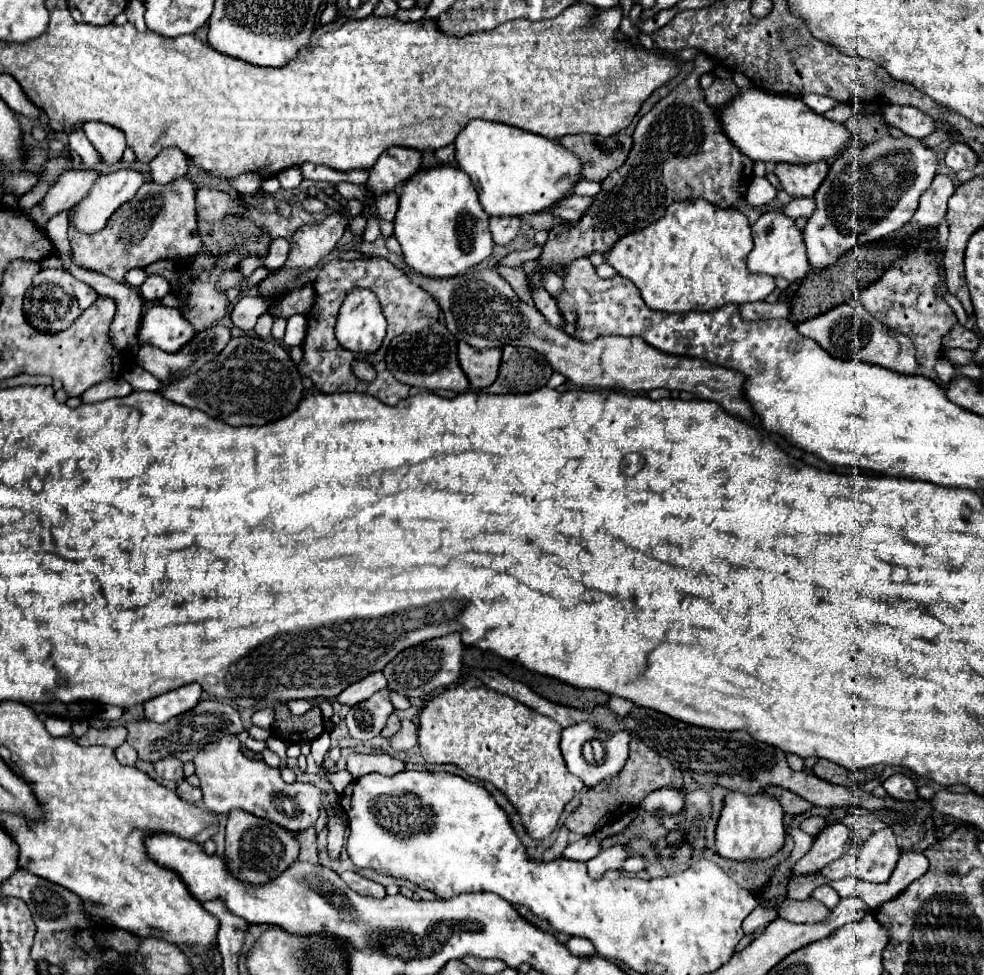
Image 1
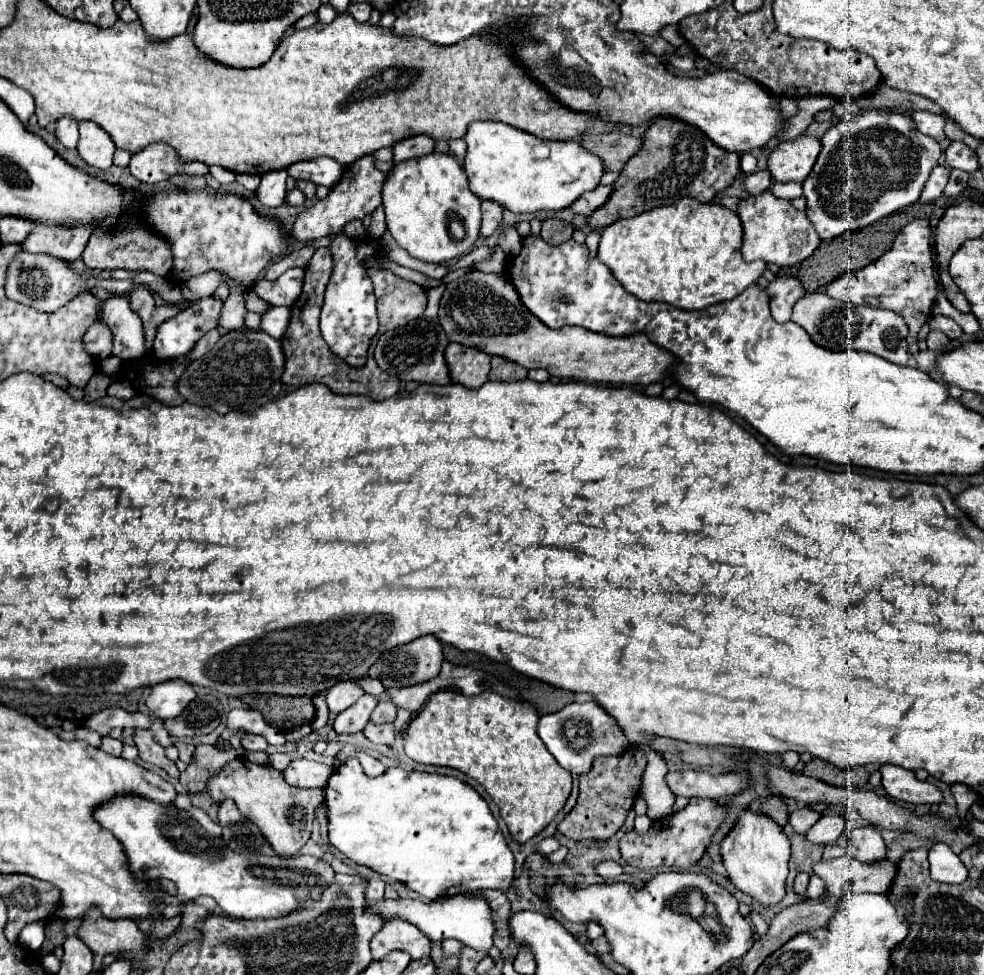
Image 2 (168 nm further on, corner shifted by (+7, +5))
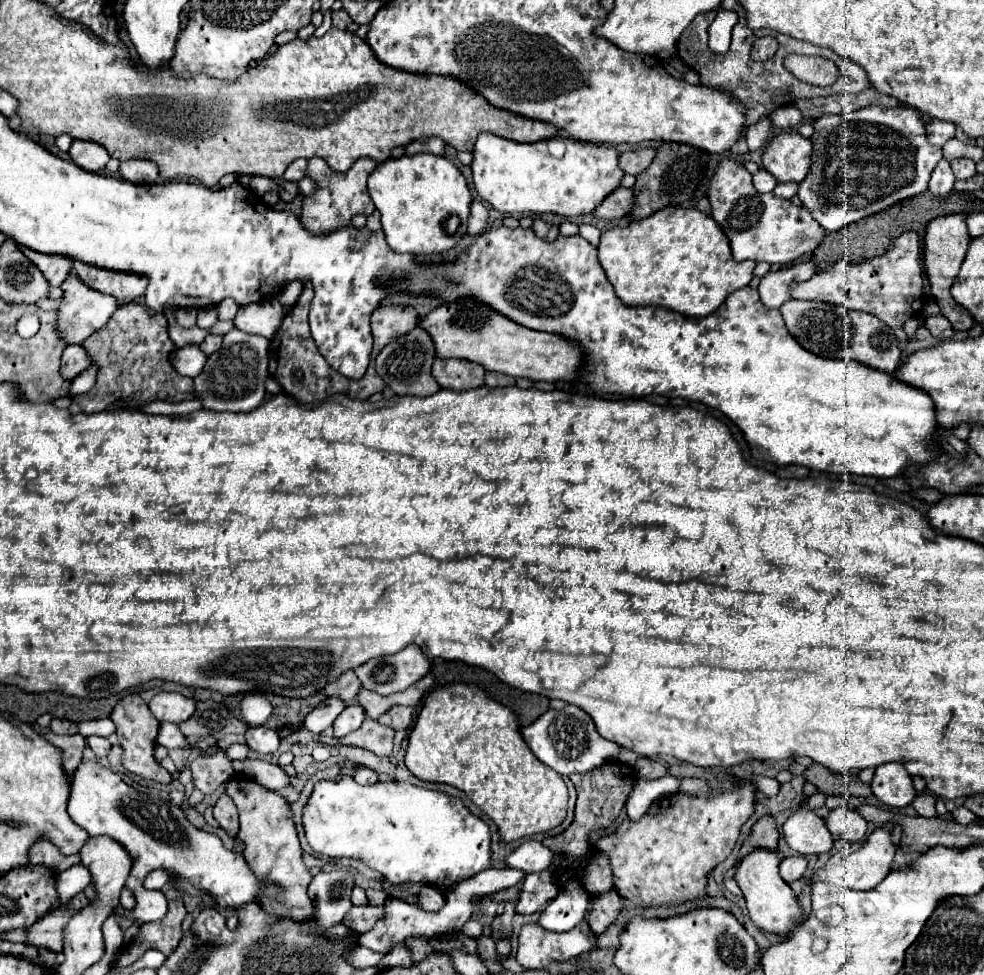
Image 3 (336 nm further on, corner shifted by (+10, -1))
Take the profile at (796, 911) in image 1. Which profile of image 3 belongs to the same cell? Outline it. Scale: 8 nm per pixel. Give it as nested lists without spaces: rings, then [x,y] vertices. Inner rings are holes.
[[[792,856],[782,860],[780,864],[780,876],[784,878],[784,882],[792,884],[794,880],[800,880],[808,870],[808,860],[804,856]]]

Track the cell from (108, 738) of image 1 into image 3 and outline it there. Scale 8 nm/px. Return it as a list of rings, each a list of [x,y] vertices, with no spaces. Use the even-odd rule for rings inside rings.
[[[46,734],[46,740],[58,748],[64,750],[64,768],[66,772],[74,772],[78,768],[78,764],[82,762],[82,754],[86,748],[86,738],[82,734],[74,734],[74,736],[58,736],[58,734]]]

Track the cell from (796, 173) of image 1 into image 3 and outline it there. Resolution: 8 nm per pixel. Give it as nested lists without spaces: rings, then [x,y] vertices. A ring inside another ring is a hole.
[[[798,132],[778,134],[768,144],[762,162],[778,182],[800,182],[812,162],[812,144]]]

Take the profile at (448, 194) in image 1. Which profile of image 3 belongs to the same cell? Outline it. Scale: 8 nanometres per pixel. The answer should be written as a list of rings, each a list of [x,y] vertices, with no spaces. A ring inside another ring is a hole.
[[[414,154],[414,156],[396,158],[396,160],[390,158],[370,174],[368,192],[370,192],[370,198],[376,210],[380,212],[386,242],[396,252],[408,252],[414,256],[442,254],[442,252],[452,250],[468,234],[466,224],[470,216],[472,196],[470,196],[470,190],[468,190],[468,184],[462,172],[456,168],[454,162],[450,162],[444,156]]]

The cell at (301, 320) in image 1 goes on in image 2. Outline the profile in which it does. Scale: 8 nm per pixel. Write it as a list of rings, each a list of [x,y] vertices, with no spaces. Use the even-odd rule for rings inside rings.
[[[271,306],[265,314],[261,314],[261,328],[273,338],[281,338],[285,334],[285,326],[289,326],[289,308],[287,306]]]

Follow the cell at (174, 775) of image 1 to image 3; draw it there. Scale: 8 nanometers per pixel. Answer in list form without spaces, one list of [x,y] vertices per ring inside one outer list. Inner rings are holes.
[[[130,694],[126,698],[122,698],[112,716],[110,716],[116,724],[116,734],[118,734],[118,740],[124,748],[124,754],[122,754],[122,764],[128,772],[132,774],[138,774],[142,778],[148,778],[148,780],[156,780],[160,784],[172,784],[172,776],[168,770],[162,768],[162,764],[158,764],[154,760],[154,746],[156,746],[156,736],[158,736],[158,728],[160,728],[160,722],[150,714],[150,708],[146,706],[146,702],[138,696],[138,694]]]

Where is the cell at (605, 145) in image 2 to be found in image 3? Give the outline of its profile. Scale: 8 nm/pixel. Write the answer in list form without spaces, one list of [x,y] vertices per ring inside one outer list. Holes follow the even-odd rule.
[[[638,148],[638,150],[630,150],[630,152],[620,154],[618,164],[620,164],[620,168],[622,168],[626,174],[638,176],[642,170],[646,170],[646,168],[650,166],[654,154],[656,154],[654,148]]]

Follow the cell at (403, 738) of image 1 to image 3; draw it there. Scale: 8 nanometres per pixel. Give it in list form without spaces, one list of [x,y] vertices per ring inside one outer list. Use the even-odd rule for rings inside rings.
[[[364,720],[364,724],[356,730],[350,732],[348,736],[340,738],[342,744],[366,748],[378,756],[388,756],[392,752],[392,740],[394,740],[394,730],[388,726],[382,726],[376,720]]]

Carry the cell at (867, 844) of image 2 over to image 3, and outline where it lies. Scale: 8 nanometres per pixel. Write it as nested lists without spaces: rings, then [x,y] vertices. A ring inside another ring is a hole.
[[[842,806],[830,812],[830,816],[826,818],[826,826],[832,832],[834,840],[844,840],[848,844],[856,844],[860,840],[866,838],[868,832],[868,824],[862,816],[858,816],[858,812],[850,806]]]

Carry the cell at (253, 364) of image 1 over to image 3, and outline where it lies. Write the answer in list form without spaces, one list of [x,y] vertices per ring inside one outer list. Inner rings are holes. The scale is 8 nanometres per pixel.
[[[232,330],[224,336],[222,348],[208,356],[204,370],[194,378],[194,398],[202,402],[204,410],[252,412],[266,398],[268,376],[268,340]]]

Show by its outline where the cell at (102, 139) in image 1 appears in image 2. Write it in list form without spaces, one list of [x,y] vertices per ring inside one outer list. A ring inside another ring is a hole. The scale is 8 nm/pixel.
[[[79,122],[81,138],[77,142],[79,156],[91,166],[99,170],[107,170],[113,164],[115,144],[95,122]]]

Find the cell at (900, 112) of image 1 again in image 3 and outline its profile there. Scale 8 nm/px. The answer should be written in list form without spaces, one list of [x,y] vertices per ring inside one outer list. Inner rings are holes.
[[[930,120],[926,124],[926,138],[934,146],[944,146],[946,140],[954,138],[954,132],[956,132],[956,126],[946,120]]]

